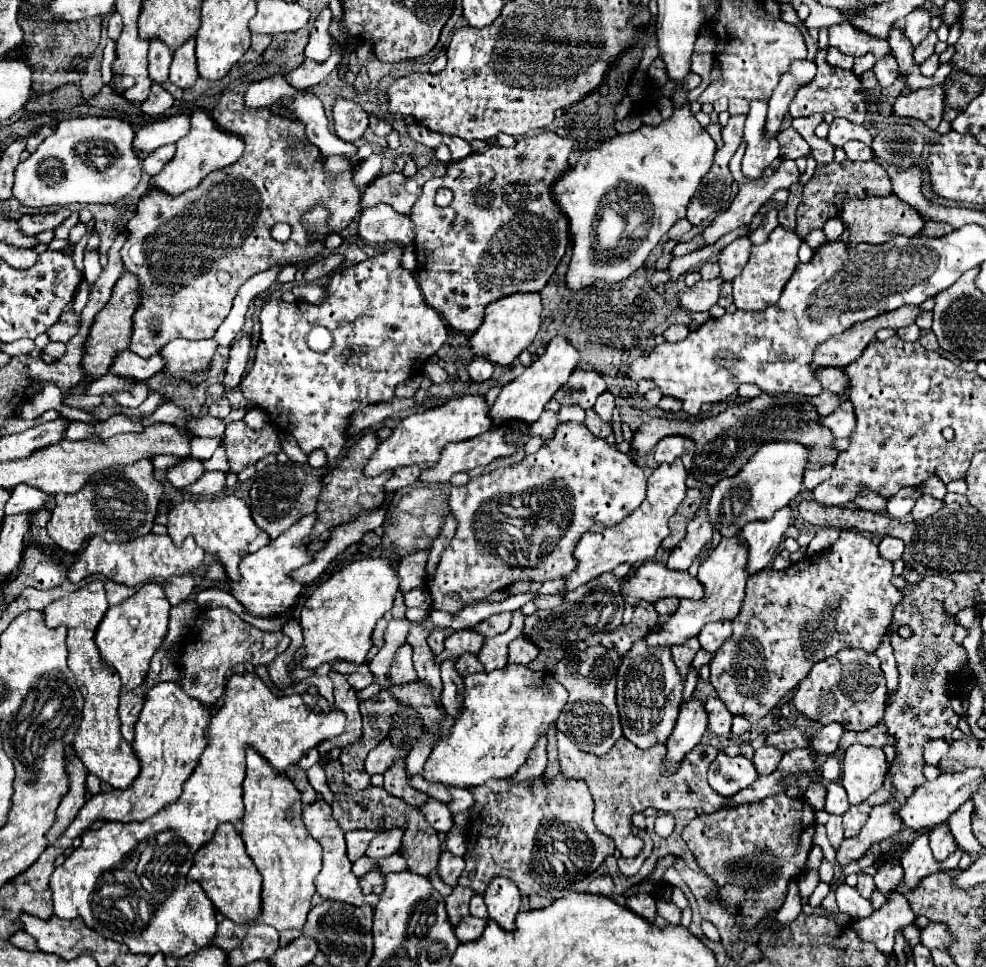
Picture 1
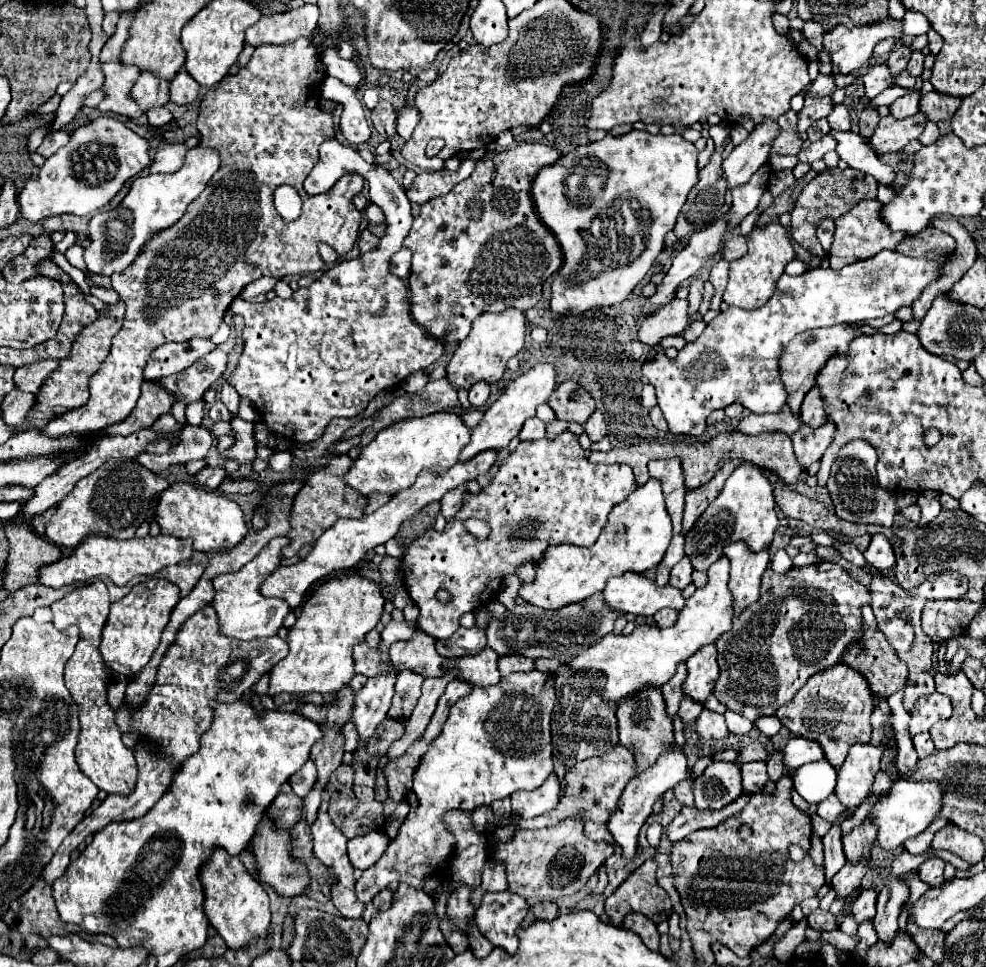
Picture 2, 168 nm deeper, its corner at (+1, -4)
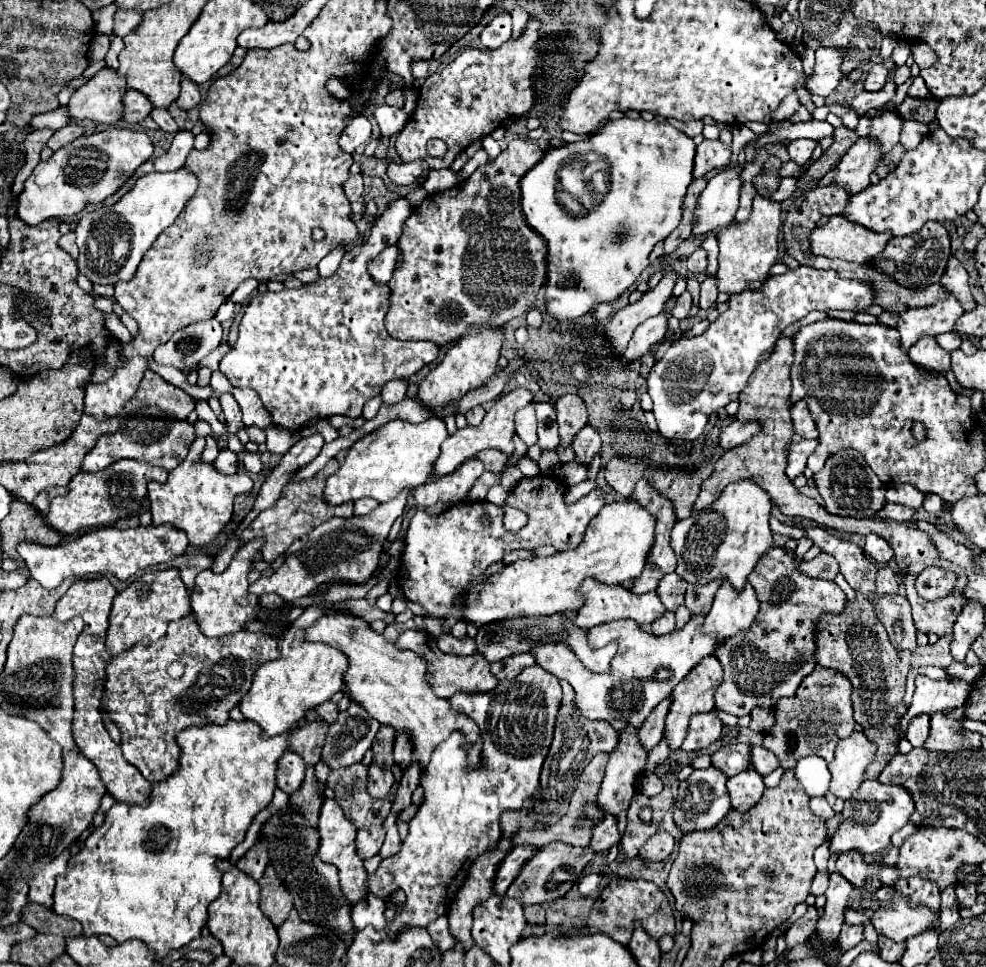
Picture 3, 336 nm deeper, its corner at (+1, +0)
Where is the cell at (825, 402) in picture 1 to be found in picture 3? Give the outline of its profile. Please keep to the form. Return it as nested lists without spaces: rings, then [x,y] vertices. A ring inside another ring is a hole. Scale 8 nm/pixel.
[[[731,421],[719,435],[719,445],[727,451],[731,447],[741,445],[747,437],[753,437],[753,433],[757,433],[759,427],[755,423],[741,423],[741,421]]]

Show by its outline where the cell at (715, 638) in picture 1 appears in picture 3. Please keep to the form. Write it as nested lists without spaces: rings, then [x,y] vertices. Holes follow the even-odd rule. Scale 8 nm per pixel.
[[[709,655],[673,689],[673,701],[671,701],[667,719],[665,719],[665,733],[663,733],[663,737],[667,739],[667,745],[669,745],[669,753],[675,753],[681,747],[681,741],[685,739],[691,715],[703,713],[703,711],[713,711],[713,695],[715,695],[715,689],[721,685],[721,681],[723,681],[723,669],[721,669],[717,657]]]

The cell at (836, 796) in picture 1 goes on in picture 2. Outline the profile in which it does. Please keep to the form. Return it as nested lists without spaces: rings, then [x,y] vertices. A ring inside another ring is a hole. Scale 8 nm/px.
[[[841,823],[833,825],[831,831],[823,837],[823,847],[825,847],[825,879],[829,881],[847,863],[842,845]]]

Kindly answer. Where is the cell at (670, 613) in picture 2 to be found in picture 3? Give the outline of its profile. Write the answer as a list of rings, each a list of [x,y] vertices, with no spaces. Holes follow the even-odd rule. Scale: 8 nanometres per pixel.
[[[665,613],[665,615],[659,617],[657,621],[653,621],[653,625],[651,625],[651,633],[653,633],[655,637],[673,633],[673,629],[675,629],[675,613]]]

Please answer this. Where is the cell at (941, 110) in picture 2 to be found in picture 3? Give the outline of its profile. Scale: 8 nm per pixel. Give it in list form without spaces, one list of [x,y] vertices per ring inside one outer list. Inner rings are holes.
[[[907,97],[899,107],[899,115],[905,119],[905,121],[919,121],[919,123],[925,123],[929,125],[933,119],[935,119],[935,109],[937,109],[937,99],[913,99],[913,97]]]

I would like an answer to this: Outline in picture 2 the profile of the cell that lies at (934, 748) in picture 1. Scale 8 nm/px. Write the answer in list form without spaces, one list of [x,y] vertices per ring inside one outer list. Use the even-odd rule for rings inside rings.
[[[919,733],[913,737],[913,743],[915,743],[915,749],[917,749],[917,755],[919,759],[921,757],[929,757],[929,753],[935,753],[935,745],[933,745],[933,739],[929,733]]]

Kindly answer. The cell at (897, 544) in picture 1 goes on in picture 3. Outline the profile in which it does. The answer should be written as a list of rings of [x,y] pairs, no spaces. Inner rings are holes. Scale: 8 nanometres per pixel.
[[[867,535],[867,543],[865,543],[865,553],[879,565],[889,563],[889,559],[893,557],[893,549],[889,549],[889,543],[881,537],[875,535]]]

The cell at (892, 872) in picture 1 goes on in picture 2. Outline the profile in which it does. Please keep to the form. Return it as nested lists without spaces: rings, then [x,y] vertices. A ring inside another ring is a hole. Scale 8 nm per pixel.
[[[887,881],[877,897],[877,915],[873,917],[877,935],[881,941],[889,943],[899,931],[897,919],[901,913],[901,905],[909,897],[909,887],[905,881]]]

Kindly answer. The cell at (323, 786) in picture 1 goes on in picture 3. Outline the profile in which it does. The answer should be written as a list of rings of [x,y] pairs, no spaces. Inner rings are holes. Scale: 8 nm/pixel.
[[[283,753],[283,757],[277,761],[277,787],[281,791],[285,791],[287,795],[295,793],[305,777],[305,763],[301,761],[301,757],[297,753]]]

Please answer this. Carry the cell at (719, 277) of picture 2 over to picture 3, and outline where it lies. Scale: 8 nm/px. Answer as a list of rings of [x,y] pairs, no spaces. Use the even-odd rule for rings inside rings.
[[[705,279],[701,283],[701,297],[699,297],[699,309],[711,309],[717,301],[717,283],[715,279]]]

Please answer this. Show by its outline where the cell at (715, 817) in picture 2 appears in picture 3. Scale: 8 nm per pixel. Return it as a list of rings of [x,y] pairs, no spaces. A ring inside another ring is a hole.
[[[657,831],[657,833],[643,845],[643,849],[639,851],[639,857],[641,857],[645,863],[665,861],[665,859],[671,855],[673,845],[675,845],[675,839],[673,839],[669,833]]]

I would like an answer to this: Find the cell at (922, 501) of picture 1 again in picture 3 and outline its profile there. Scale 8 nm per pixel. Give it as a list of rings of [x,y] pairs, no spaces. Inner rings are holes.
[[[887,503],[885,509],[881,509],[881,513],[877,513],[877,517],[881,519],[893,519],[893,521],[911,521],[915,509],[909,509],[909,507],[903,507],[903,505],[895,505],[895,503]]]

